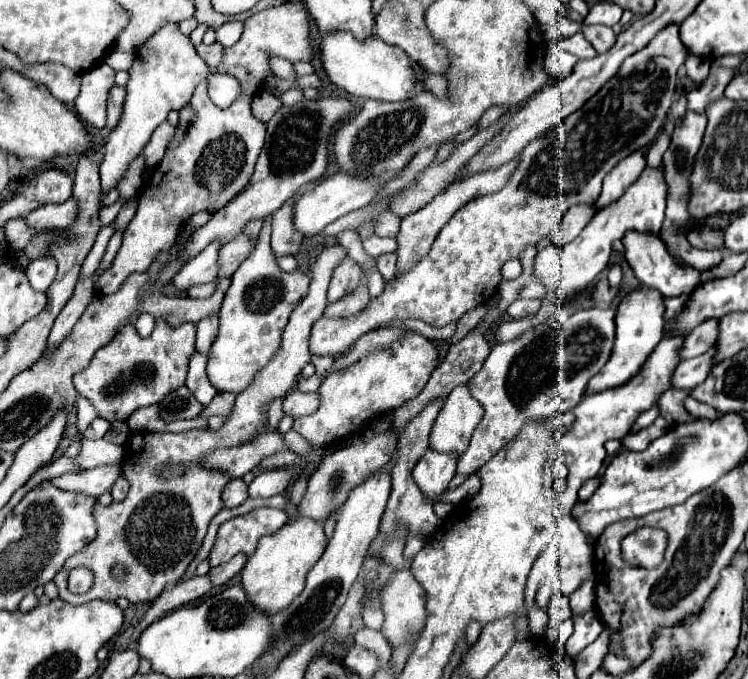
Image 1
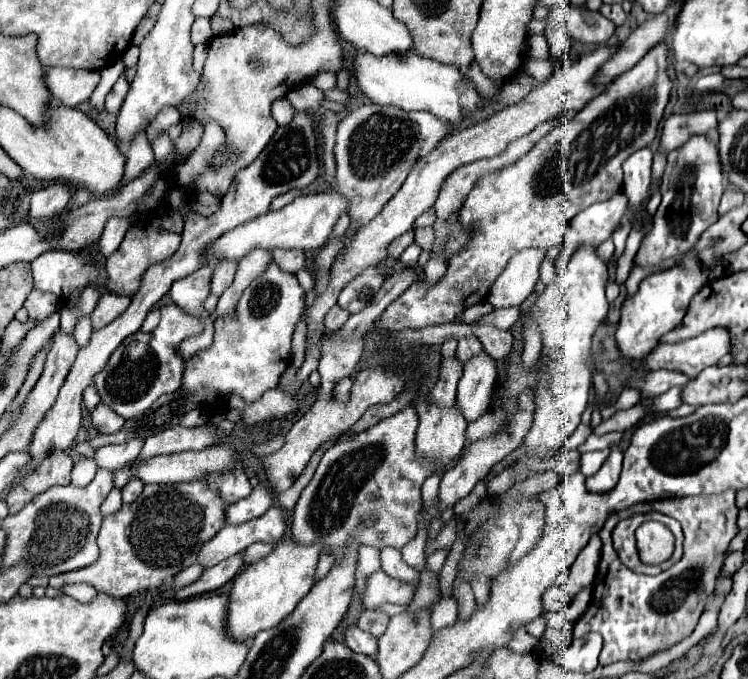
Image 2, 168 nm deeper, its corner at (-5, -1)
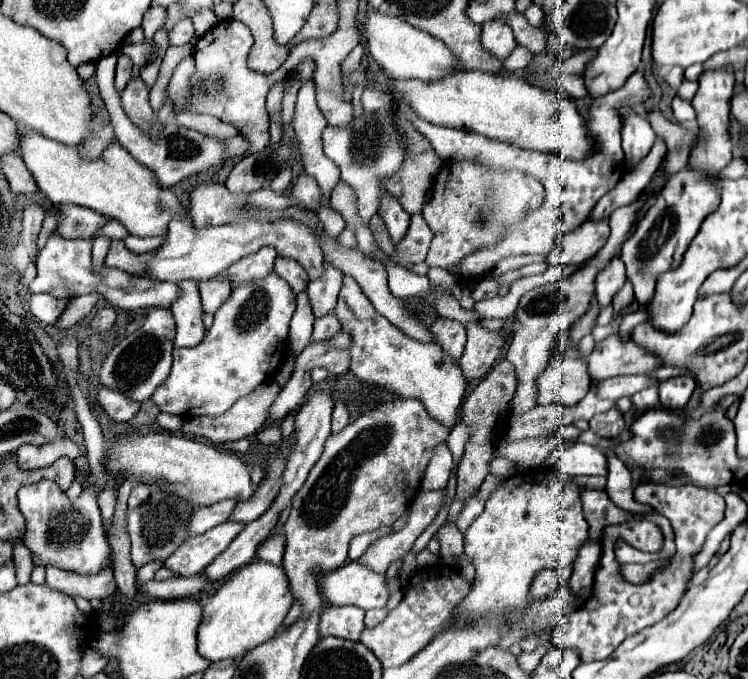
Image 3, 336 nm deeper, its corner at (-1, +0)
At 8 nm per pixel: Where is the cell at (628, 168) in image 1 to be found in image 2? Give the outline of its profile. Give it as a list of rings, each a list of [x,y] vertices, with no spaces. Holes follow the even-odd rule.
[[[621,190],[619,194],[615,194],[615,198],[609,198],[607,202],[597,202],[595,206],[589,206],[571,220],[565,232],[563,250],[557,258],[559,274],[565,274],[579,246],[599,246],[601,242],[611,238],[613,230],[619,226],[619,220],[625,212],[625,204],[627,196]]]

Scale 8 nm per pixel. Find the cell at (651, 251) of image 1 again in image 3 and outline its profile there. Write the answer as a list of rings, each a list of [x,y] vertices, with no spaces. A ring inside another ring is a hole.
[[[623,109],[623,153],[627,163],[641,161],[653,147],[657,135],[653,135],[653,129],[645,117],[639,117],[631,109]]]

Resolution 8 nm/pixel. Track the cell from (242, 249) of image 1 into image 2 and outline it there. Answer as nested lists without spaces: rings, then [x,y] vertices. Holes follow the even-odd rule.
[[[223,262],[223,266],[217,266],[211,278],[211,294],[221,296],[227,286],[231,286],[233,276],[235,276],[235,266],[237,262]]]

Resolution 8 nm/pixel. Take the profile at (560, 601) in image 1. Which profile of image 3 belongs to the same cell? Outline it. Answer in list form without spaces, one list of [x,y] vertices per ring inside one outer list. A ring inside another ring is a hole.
[[[545,569],[545,571],[541,571],[541,573],[533,579],[533,585],[531,585],[529,595],[531,595],[533,601],[541,601],[543,597],[549,597],[553,591],[557,591],[559,585],[561,585],[561,581],[559,581],[559,577],[555,575],[555,571]]]

